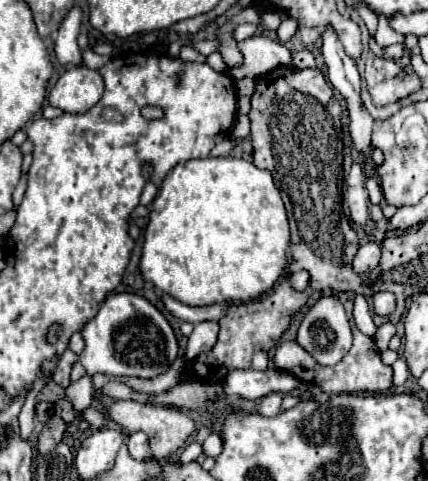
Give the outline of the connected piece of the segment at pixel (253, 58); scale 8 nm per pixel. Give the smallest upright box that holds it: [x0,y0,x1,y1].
[228,36,292,80]

